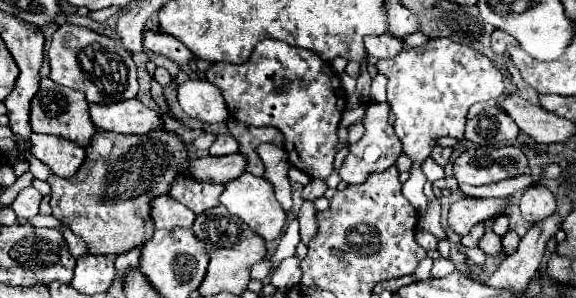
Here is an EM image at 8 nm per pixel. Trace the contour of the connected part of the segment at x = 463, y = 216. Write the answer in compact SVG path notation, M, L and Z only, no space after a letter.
M462 198L450 206L448 226L458 236L466 236L474 224L498 218L506 210L508 202L504 198Z

